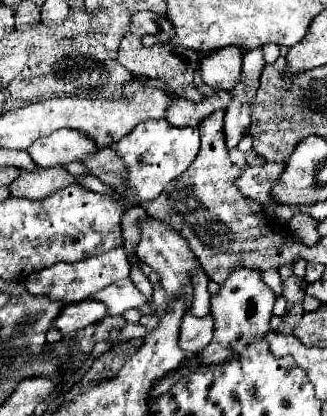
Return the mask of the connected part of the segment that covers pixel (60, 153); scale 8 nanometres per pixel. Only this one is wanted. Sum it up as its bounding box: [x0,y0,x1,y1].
[29,129,97,167]

